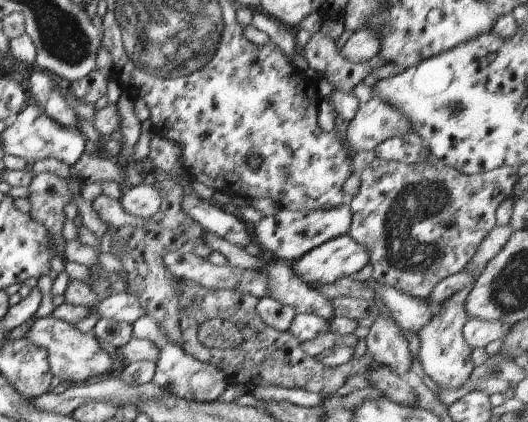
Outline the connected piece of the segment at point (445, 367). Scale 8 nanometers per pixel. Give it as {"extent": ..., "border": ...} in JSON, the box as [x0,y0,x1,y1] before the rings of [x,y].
{"extent":[416,290,473,388],"border":[[[460,290],[450,296],[448,301],[435,307],[435,316],[416,335],[419,343],[417,355],[424,374],[443,388],[459,387],[473,370],[472,349],[466,345],[461,334],[461,329],[468,320],[463,305],[469,290]]]}

